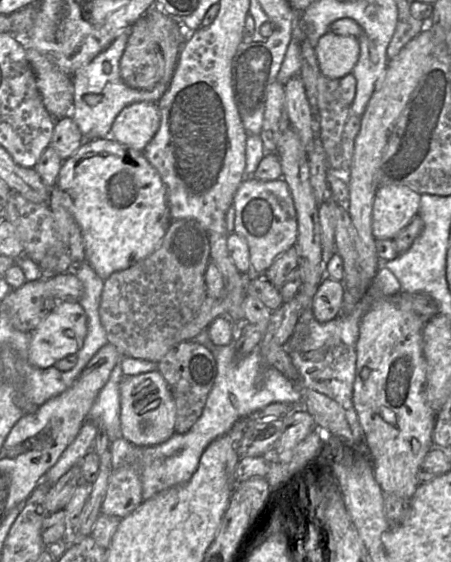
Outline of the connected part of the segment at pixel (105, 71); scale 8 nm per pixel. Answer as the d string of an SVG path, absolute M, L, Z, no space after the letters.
M121 33L106 49L71 76L74 87L71 117L84 140L110 137L112 124L123 108L136 102L157 103L168 88L170 81L159 81L150 89L133 89L124 83L120 75L120 59L127 39L128 33Z

